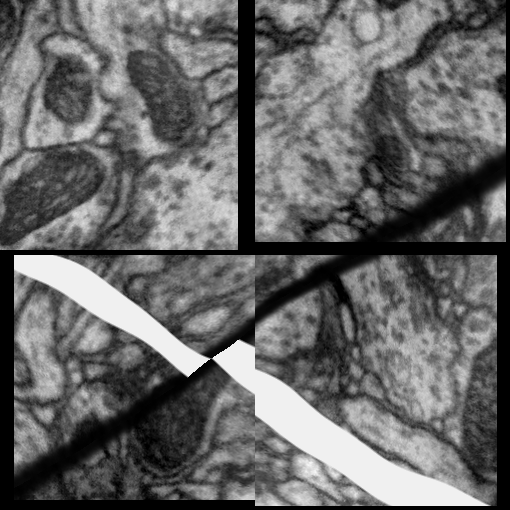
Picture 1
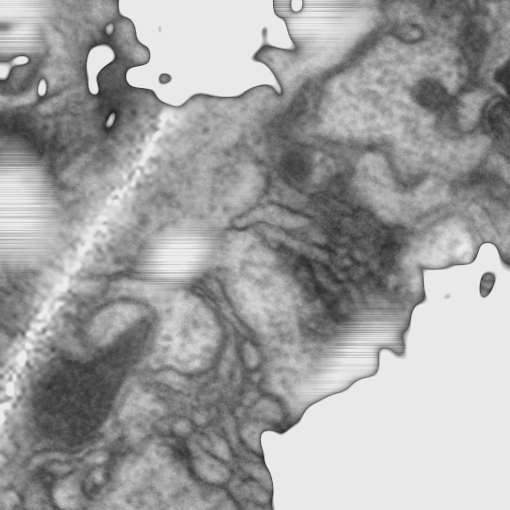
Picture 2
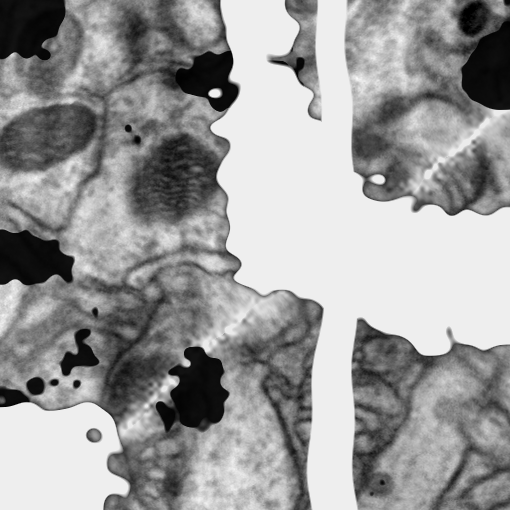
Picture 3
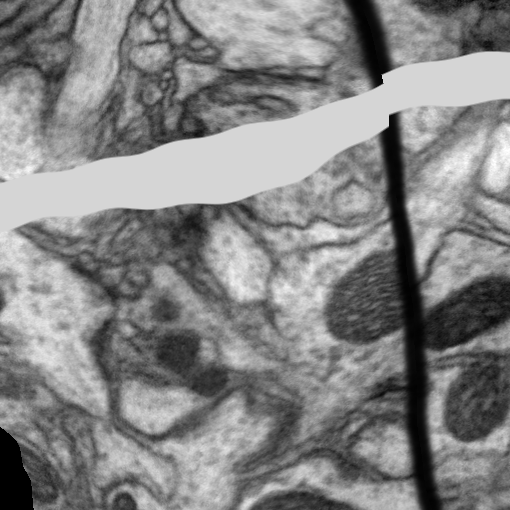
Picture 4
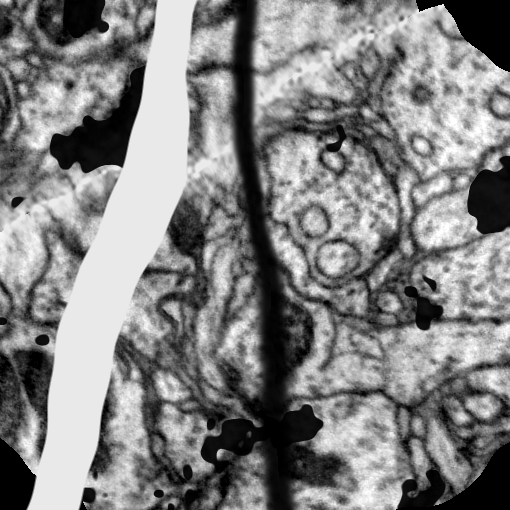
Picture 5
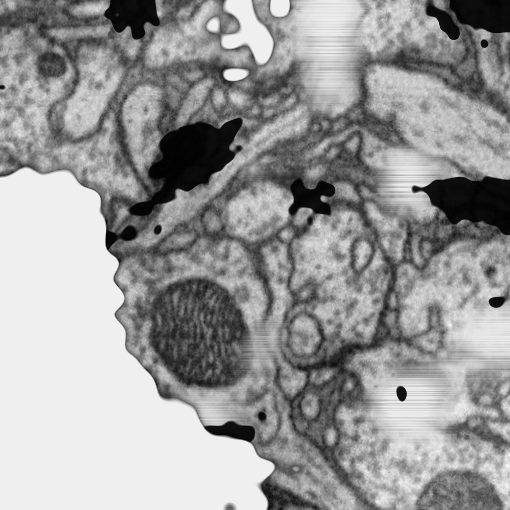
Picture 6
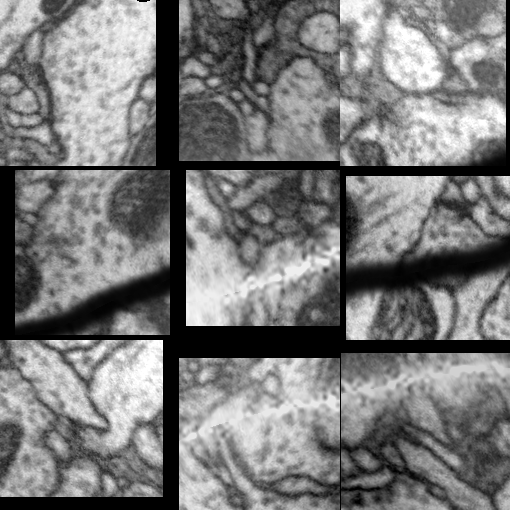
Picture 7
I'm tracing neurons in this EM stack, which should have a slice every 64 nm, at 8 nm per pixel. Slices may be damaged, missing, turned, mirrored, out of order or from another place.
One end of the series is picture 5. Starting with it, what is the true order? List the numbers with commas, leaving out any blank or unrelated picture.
5, 6, 4, 3, 7, 2, 1

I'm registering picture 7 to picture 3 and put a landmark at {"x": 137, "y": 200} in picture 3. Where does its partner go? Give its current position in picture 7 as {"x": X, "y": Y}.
{"x": 371, "y": 215}

